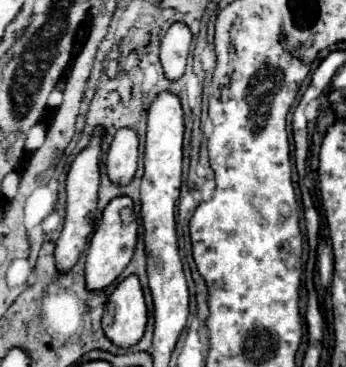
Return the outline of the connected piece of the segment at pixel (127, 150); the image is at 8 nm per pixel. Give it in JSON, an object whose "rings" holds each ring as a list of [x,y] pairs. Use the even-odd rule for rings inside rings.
{"rings":[[[122,128],[116,132],[106,158],[108,178],[114,184],[126,186],[132,180],[138,166],[138,146],[138,134],[132,128]]]}

